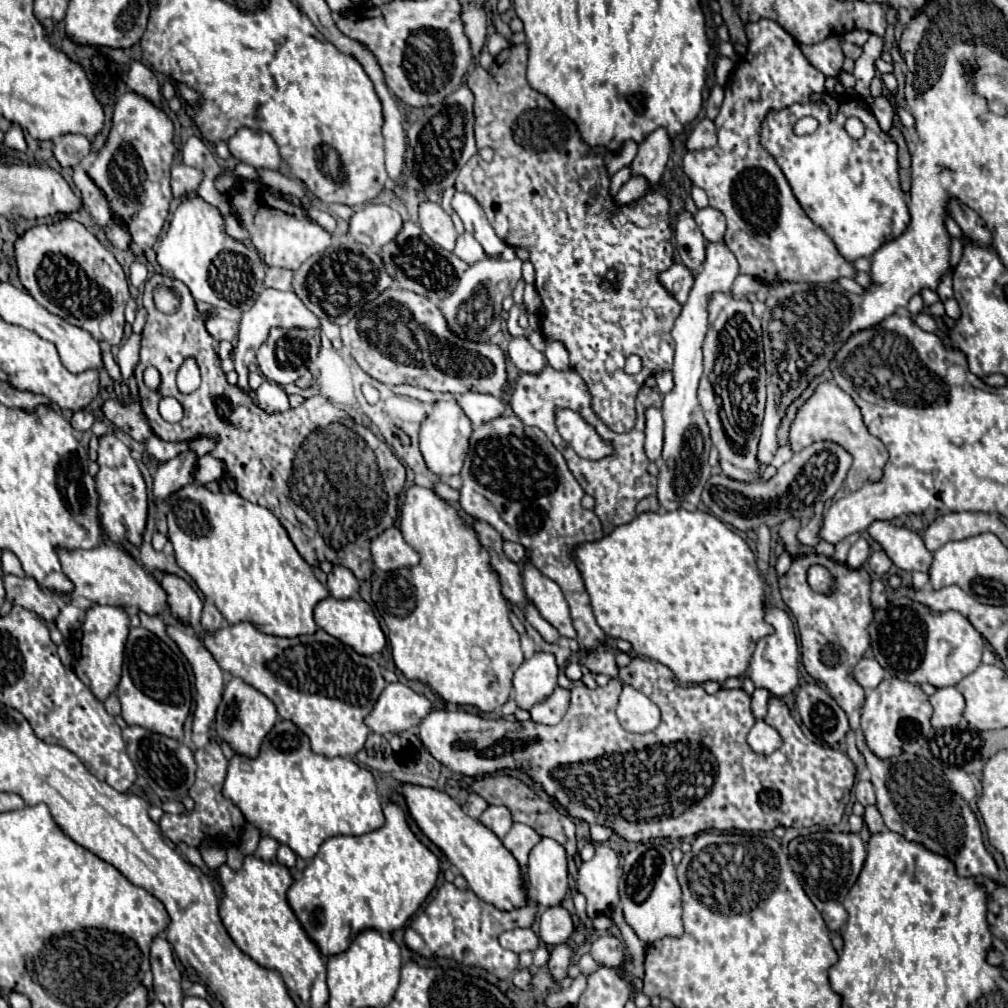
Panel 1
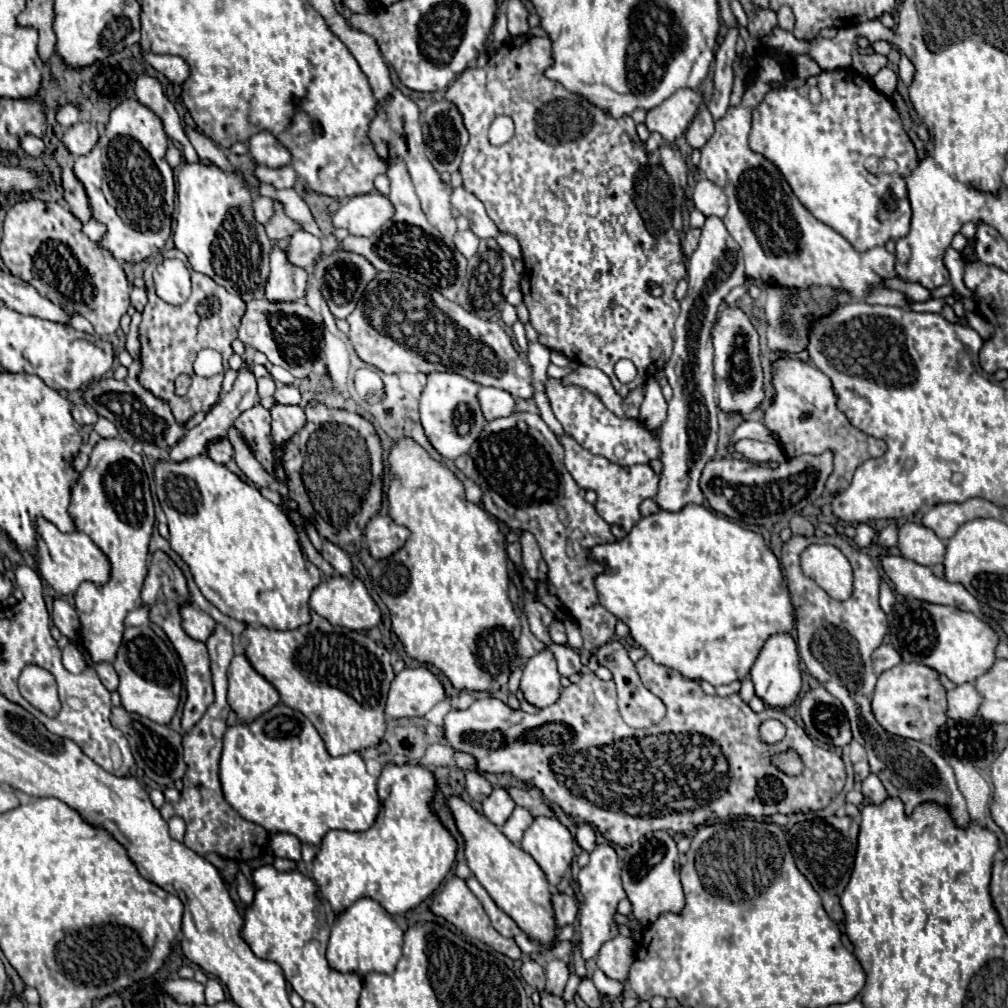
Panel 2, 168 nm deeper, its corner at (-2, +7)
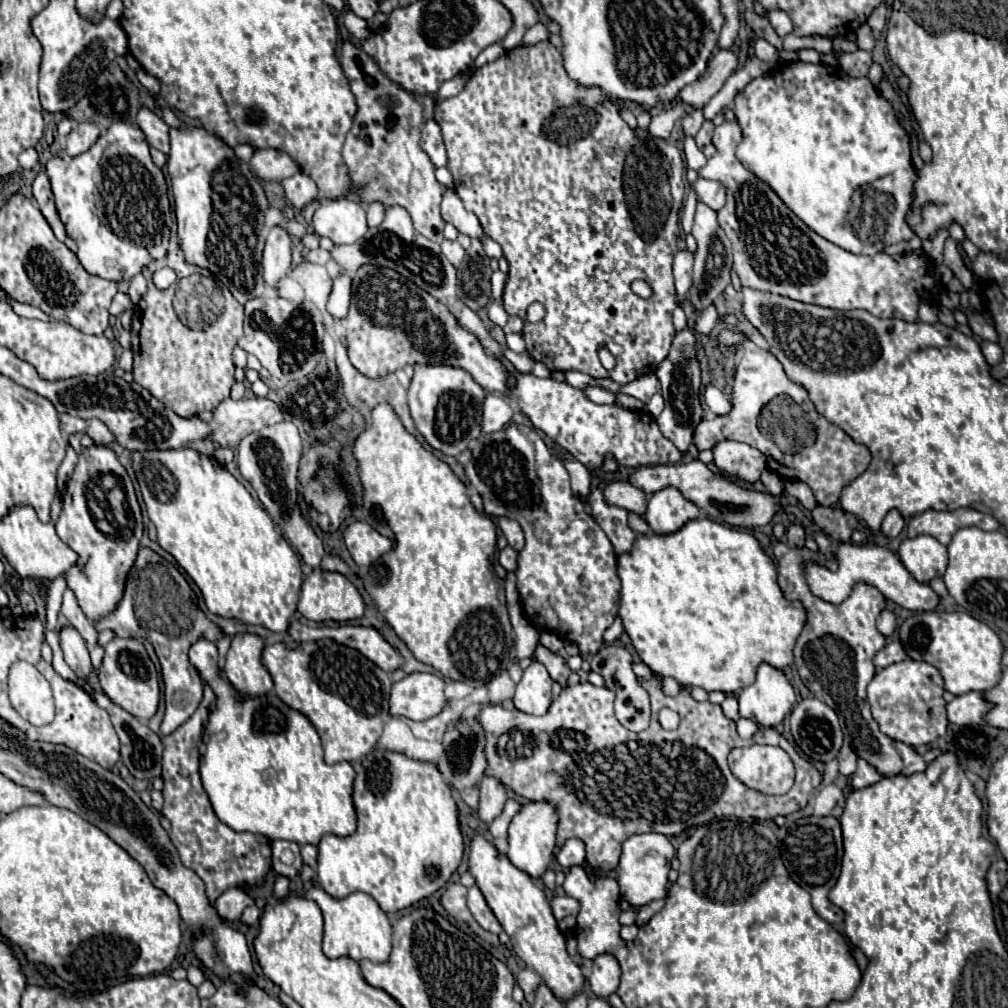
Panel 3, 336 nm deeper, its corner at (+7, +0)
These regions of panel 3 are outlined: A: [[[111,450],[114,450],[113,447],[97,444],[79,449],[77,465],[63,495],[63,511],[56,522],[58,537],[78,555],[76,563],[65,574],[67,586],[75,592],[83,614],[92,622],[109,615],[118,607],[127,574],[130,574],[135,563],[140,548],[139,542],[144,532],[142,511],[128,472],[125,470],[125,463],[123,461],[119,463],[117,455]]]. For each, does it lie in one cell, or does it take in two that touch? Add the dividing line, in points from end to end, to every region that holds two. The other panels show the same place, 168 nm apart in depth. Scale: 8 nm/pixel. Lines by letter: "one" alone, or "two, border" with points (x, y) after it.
A: one

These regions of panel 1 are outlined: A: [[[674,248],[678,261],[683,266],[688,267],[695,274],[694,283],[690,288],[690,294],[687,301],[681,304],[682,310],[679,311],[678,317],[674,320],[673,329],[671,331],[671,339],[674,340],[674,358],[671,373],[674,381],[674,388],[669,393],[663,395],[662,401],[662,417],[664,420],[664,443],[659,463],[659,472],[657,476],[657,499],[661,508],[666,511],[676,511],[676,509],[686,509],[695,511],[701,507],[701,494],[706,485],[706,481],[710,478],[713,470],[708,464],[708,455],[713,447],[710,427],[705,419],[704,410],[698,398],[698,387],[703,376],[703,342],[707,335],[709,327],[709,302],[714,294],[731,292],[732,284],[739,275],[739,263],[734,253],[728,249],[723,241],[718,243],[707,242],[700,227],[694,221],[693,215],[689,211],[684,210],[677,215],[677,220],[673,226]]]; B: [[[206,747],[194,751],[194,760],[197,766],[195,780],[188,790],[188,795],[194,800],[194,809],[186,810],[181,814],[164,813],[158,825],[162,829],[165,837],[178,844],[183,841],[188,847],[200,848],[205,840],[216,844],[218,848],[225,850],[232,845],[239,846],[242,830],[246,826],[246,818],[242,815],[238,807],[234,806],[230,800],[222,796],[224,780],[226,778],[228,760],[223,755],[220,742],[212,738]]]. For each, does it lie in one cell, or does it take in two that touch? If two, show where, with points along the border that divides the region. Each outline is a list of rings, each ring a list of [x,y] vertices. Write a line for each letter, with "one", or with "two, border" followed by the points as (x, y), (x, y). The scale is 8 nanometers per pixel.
A: two, border (707, 242), (705, 244), (704, 258), (698, 270), (694, 273)
B: one

